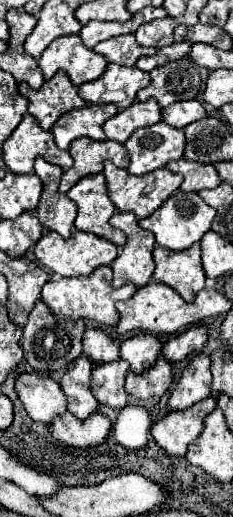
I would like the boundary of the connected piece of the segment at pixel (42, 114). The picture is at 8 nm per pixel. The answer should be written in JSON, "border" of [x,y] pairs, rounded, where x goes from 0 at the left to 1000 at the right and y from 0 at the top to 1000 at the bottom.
{"border":[[[232,143],[180,162],[172,174],[137,174],[112,159],[77,162],[77,178],[120,193],[120,217],[163,228],[189,251],[215,251],[223,240],[318,209],[369,209],[378,197],[335,186],[335,170],[309,166],[292,143]]]}

